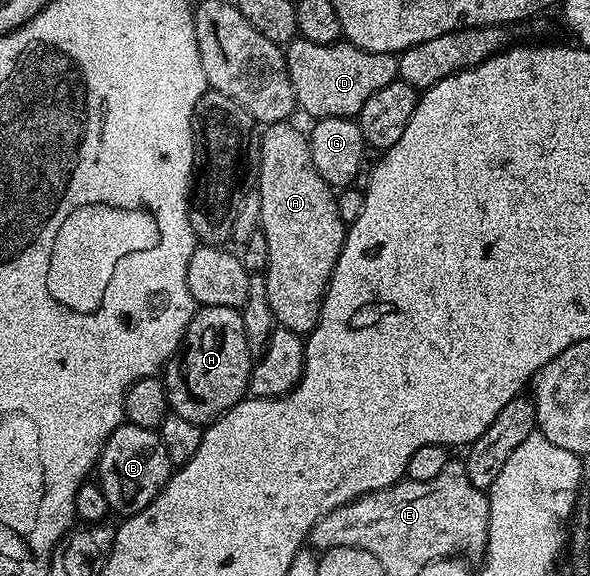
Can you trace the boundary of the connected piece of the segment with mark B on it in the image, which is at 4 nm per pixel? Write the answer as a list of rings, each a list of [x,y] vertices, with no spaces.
[[[127,422],[108,437],[96,464],[96,482],[111,512],[119,511],[122,517],[135,515],[148,506],[162,492],[162,486],[170,480],[171,474],[172,464],[161,434]]]

